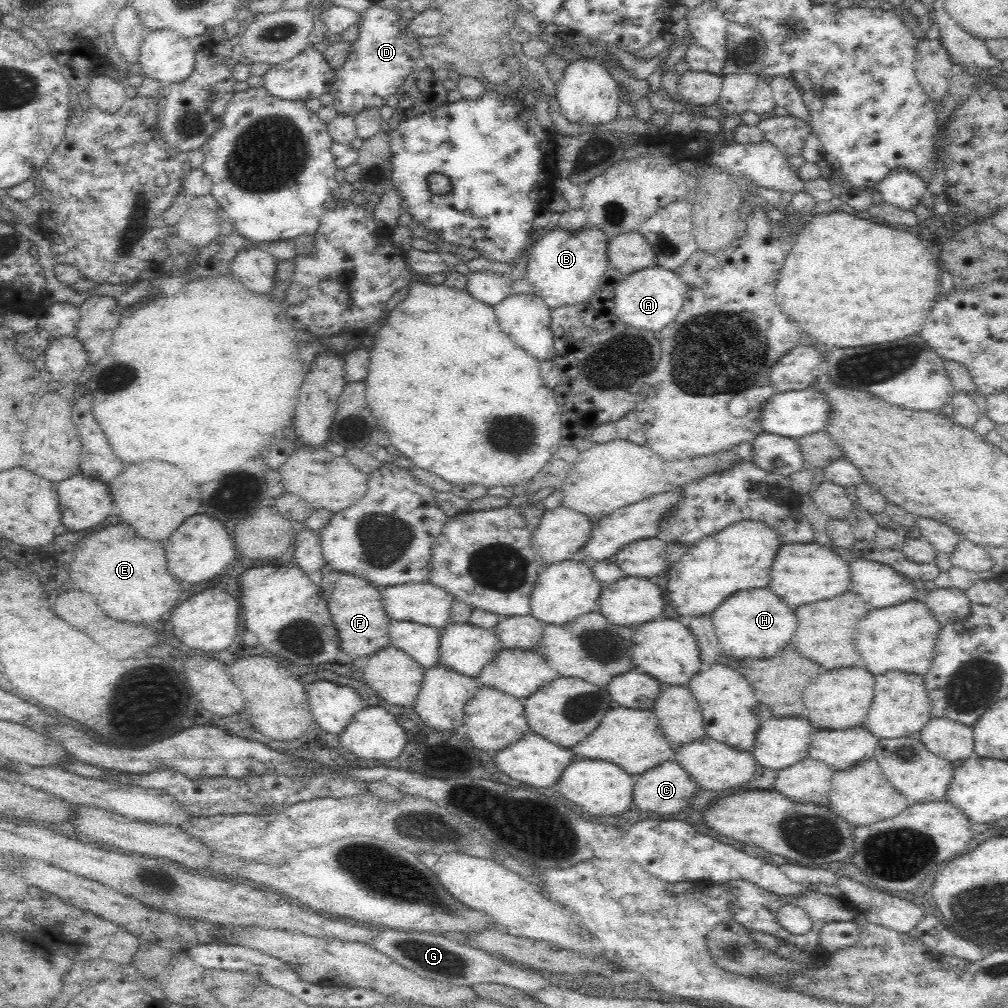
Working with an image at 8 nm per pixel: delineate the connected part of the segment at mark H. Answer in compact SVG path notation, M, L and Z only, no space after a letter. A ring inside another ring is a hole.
M768 588L736 592L728 600L724 600L724 604L720 604L720 608L712 614L712 622L722 652L738 658L770 658L780 652L796 632L794 612Z

